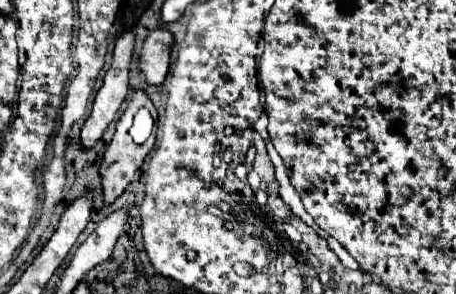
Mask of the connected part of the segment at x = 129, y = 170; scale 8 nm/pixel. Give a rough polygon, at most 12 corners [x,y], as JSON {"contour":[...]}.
{"contour":[[133,92],[99,166],[103,206],[135,180],[155,140],[135,144],[127,130],[139,108],[155,112]]}

